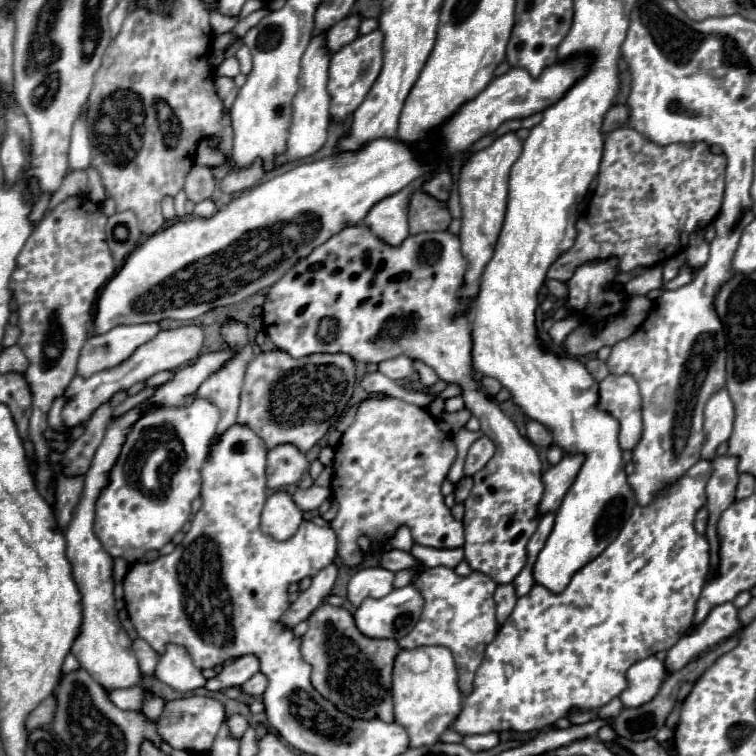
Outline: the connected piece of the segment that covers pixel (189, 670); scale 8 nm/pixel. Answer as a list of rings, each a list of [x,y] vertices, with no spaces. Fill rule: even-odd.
[[[168,645],[166,653],[160,655],[156,679],[160,679],[176,691],[194,691],[206,685],[206,677],[200,669],[194,667],[188,651],[180,645]]]

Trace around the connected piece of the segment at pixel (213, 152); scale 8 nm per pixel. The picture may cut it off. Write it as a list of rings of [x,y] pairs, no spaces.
[[[206,139],[206,141],[202,141],[202,145],[198,147],[196,163],[198,163],[198,165],[204,165],[204,167],[216,167],[216,165],[226,163],[226,157],[224,157],[224,153],[216,147],[214,141]]]

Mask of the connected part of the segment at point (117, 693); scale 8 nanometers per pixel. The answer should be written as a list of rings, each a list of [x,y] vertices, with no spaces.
[[[130,687],[130,689],[114,689],[114,693],[106,693],[110,697],[110,701],[114,701],[114,705],[118,705],[118,709],[126,709],[126,711],[138,711],[142,707],[142,687]]]

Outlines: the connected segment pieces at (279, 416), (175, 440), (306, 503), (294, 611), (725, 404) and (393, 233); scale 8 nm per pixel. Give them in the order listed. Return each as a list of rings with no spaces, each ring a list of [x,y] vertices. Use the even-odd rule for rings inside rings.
[[[278,349],[260,353],[246,367],[246,385],[242,385],[236,423],[254,429],[254,433],[266,441],[266,449],[290,443],[302,453],[308,453],[308,449],[332,427],[330,423],[342,417],[354,393],[354,371],[352,357],[342,353],[312,353],[300,359]]]
[[[194,397],[192,405],[188,405],[188,407],[184,407],[184,409],[172,409],[172,407],[170,407],[170,409],[150,409],[150,411],[130,429],[128,439],[126,439],[124,449],[122,449],[122,455],[120,455],[118,463],[112,467],[112,471],[110,471],[110,483],[108,483],[108,487],[102,491],[102,495],[100,495],[98,501],[96,501],[96,523],[94,523],[94,531],[96,531],[98,539],[102,541],[104,549],[106,549],[112,557],[122,557],[122,559],[126,559],[126,561],[130,561],[130,563],[140,561],[146,551],[158,551],[158,549],[162,549],[162,547],[184,527],[184,523],[186,523],[186,521],[190,519],[190,515],[192,515],[192,501],[200,495],[200,483],[202,483],[202,481],[200,481],[200,469],[202,469],[202,463],[204,463],[206,455],[208,455],[208,443],[210,443],[212,435],[216,433],[218,421],[220,421],[220,411],[216,409],[216,405],[212,405],[212,403],[206,401],[206,399]]]
[[[312,485],[312,487],[304,489],[304,491],[300,487],[296,487],[296,493],[292,495],[294,503],[302,511],[314,511],[314,509],[318,509],[322,505],[322,501],[328,499],[328,497],[330,497],[330,489],[328,487],[318,487],[318,485]]]
[[[328,565],[324,567],[314,579],[312,579],[312,585],[302,591],[298,595],[298,599],[286,609],[286,613],[282,615],[282,625],[286,629],[294,629],[300,621],[308,619],[308,615],[322,605],[322,601],[330,595],[330,589],[336,581],[336,575],[338,575],[338,567],[336,565]]]
[[[722,389],[714,393],[704,409],[704,443],[700,451],[700,459],[712,461],[716,457],[716,449],[720,443],[728,441],[734,423],[734,407],[728,397],[728,391]]]
[[[410,183],[402,191],[382,199],[376,203],[370,213],[366,215],[364,223],[370,227],[370,231],[380,239],[386,241],[386,245],[400,245],[410,233],[408,233],[408,203],[414,193],[424,183]]]

